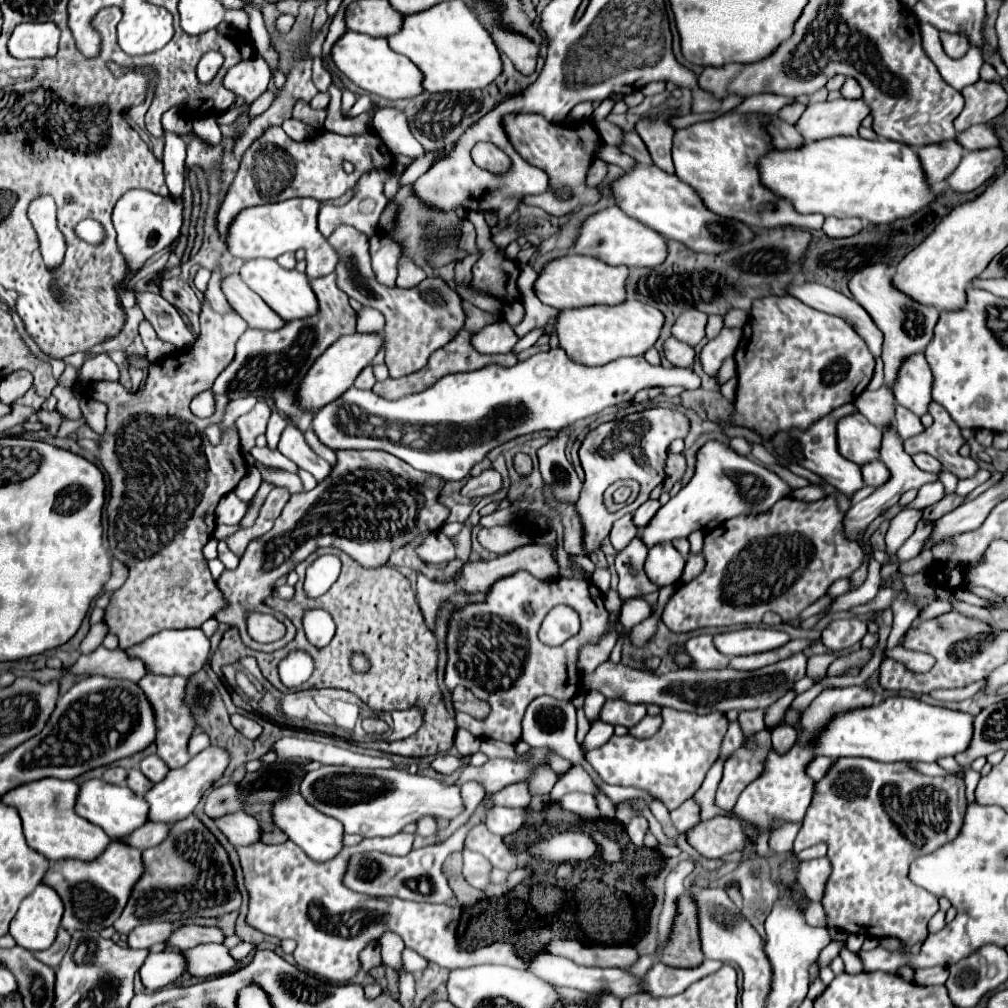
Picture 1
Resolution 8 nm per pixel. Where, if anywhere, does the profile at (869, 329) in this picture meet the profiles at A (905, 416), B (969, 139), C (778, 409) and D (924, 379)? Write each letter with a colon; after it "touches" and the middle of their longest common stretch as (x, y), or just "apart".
A: apart
B: apart
C: touches (838, 317)
D: apart

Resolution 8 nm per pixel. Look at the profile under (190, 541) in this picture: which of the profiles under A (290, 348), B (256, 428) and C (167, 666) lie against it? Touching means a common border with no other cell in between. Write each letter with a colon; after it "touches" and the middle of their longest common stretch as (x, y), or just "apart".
A: touches (232, 358)
B: touches (238, 435)
C: touches (161, 631)

